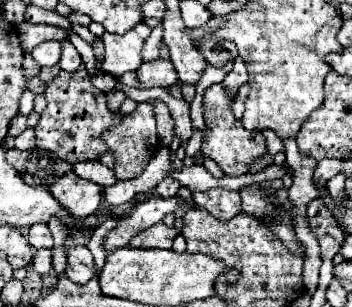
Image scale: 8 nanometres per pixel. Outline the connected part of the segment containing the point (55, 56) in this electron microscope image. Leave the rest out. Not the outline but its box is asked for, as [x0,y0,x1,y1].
[32,41,62,67]

